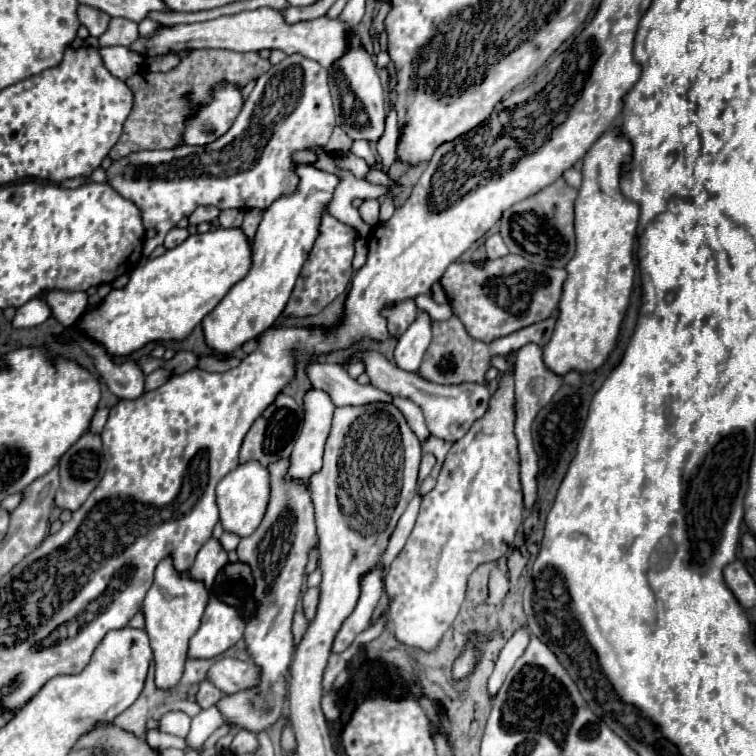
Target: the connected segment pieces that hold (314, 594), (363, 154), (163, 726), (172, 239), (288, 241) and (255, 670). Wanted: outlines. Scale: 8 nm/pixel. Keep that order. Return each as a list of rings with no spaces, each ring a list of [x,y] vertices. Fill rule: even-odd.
[[[308,588],[306,594],[304,594],[304,614],[306,618],[312,622],[314,616],[316,616],[316,608],[318,608],[318,600],[320,600],[320,588]]]
[[[354,140],[350,152],[356,154],[356,156],[360,156],[360,158],[364,158],[368,162],[368,166],[374,166],[374,154],[370,152],[370,146],[368,146],[366,140]]]
[[[168,712],[158,722],[160,722],[160,730],[174,734],[174,736],[180,736],[180,738],[186,738],[190,732],[192,718],[184,712]]]
[[[172,228],[172,232],[168,232],[168,236],[166,236],[166,240],[164,240],[164,246],[166,246],[166,248],[174,248],[174,246],[182,244],[188,236],[190,236],[188,230],[184,230],[184,228]]]
[[[298,164],[296,174],[300,176],[298,190],[292,196],[282,196],[264,210],[264,218],[252,242],[252,268],[202,320],[206,346],[222,360],[228,360],[236,348],[242,348],[248,340],[258,338],[274,324],[284,310],[300,268],[318,236],[320,216],[324,212],[324,204],[332,198],[336,176],[320,172],[310,164]]]
[[[236,658],[218,660],[210,672],[210,682],[220,688],[224,694],[236,694],[260,684],[262,670],[254,662],[242,662]]]

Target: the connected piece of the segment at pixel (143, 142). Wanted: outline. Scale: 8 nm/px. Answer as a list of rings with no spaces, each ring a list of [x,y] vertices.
[[[188,50],[180,64],[168,72],[150,72],[142,68],[126,80],[128,88],[134,92],[134,108],[124,124],[124,132],[118,144],[108,154],[112,160],[120,160],[132,152],[140,150],[170,150],[184,144],[182,132],[188,118],[192,118],[202,106],[210,104],[214,98],[214,88],[222,82],[246,86],[268,72],[272,64],[260,58],[258,52],[232,52],[232,50]]]

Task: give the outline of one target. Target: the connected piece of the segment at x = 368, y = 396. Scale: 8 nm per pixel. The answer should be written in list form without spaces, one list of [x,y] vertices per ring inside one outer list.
[[[314,360],[306,366],[306,376],[314,388],[320,388],[330,394],[334,406],[356,406],[392,400],[386,392],[374,388],[372,384],[358,384],[354,378],[348,376],[348,372],[340,364],[320,364]]]

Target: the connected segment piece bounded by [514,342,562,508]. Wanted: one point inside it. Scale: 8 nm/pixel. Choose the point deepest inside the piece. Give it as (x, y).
(535, 384)

